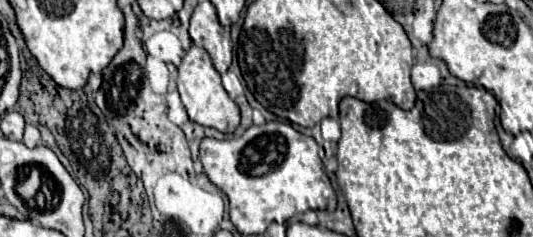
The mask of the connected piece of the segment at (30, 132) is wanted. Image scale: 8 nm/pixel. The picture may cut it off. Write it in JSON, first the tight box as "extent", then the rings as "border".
{"extent":[23,124,41,148],"border":[[[27,124],[27,126],[25,126],[25,136],[23,136],[23,144],[25,144],[25,146],[29,146],[29,148],[35,148],[35,146],[39,146],[39,142],[41,142],[39,130],[37,130],[35,126]]]}

